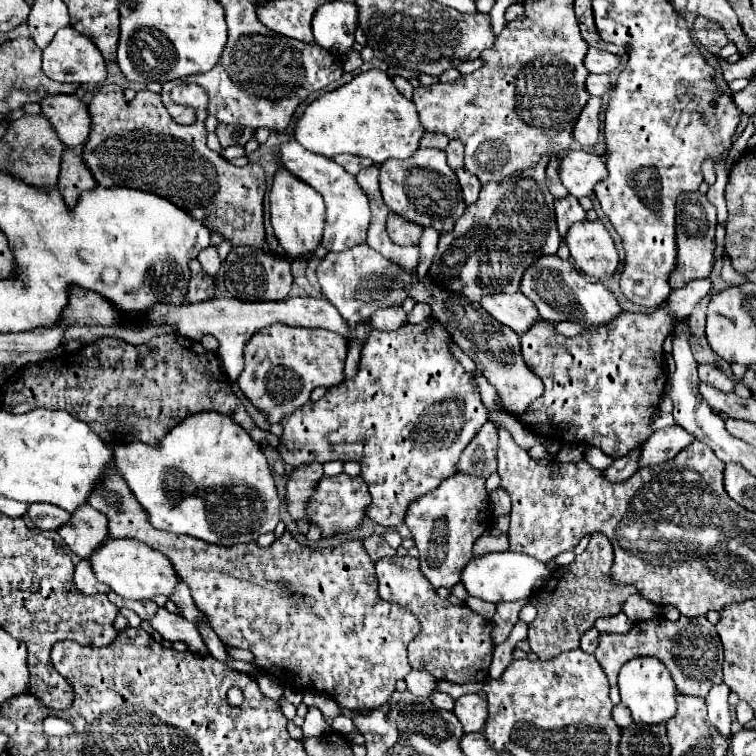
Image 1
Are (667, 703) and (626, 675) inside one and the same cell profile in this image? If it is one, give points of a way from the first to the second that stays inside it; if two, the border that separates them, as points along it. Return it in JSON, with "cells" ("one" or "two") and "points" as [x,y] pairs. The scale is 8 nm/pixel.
{"cells":"one","points":[[649,684]]}

